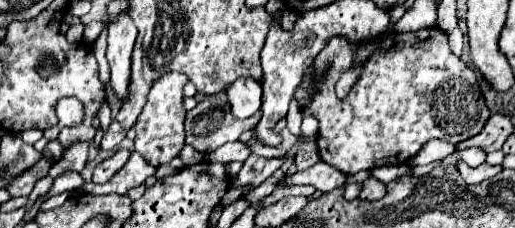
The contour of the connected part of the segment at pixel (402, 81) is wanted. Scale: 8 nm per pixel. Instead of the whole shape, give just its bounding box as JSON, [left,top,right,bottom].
[302,28,490,176]

